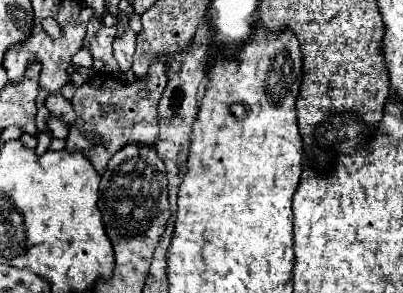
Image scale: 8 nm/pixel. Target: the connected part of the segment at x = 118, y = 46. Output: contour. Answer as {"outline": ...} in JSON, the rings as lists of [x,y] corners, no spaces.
{"outline":[[[127,29],[121,37],[113,41],[113,57],[117,59],[121,73],[127,73],[131,69],[133,55],[135,55],[135,33]]]}

